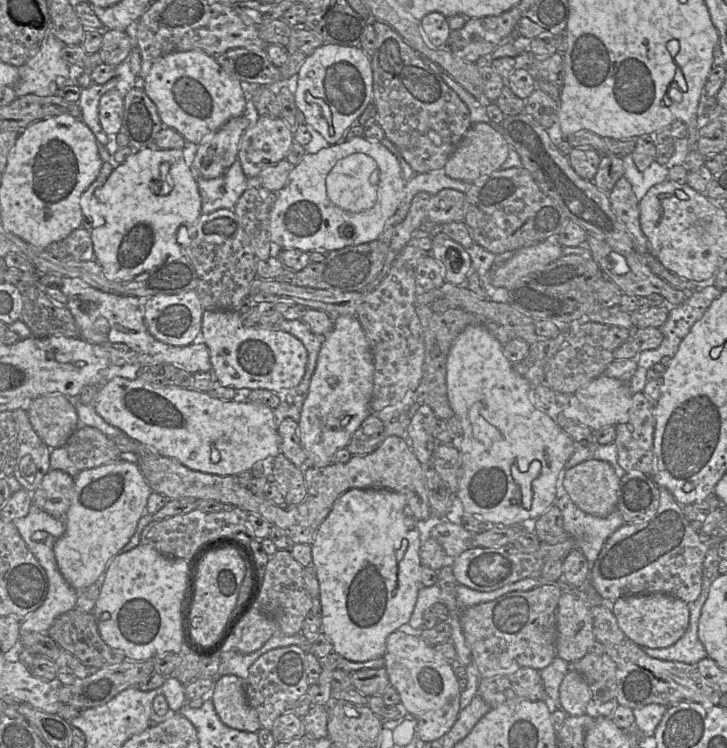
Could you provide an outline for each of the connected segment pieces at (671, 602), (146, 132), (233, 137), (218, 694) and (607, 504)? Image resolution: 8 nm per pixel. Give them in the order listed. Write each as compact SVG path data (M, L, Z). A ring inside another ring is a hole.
M663 594L625 595L610 603L620 629L640 647L666 648L676 643L688 630L690 610L683 600Z
M131 88L124 96L124 112L122 127L119 132L124 132L129 139L129 146L134 151L153 146L154 139L163 128L163 123L154 102L147 96L143 89Z
M247 100L247 110L243 115L230 119L198 145L191 163L196 180L217 178L229 169L238 159L243 133L258 117L253 105Z
M218 677L211 699L218 717L226 726L245 732L261 729L256 711L247 702L244 681L239 677Z
M589 458L566 472L563 487L582 511L605 517L617 508L620 479L611 464Z

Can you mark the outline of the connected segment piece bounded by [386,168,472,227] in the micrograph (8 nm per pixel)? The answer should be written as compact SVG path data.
M444 168L428 173L416 173L406 182L403 200L395 214L386 221L386 224L394 224L396 227L401 223L407 216L413 197L419 192L435 195L442 189L455 189L465 194L470 189L471 184L450 178L445 173Z

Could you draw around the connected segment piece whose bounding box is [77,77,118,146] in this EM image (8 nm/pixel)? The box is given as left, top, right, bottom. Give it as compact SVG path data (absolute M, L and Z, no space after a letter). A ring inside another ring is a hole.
M117 77L110 79L105 84L92 84L83 88L80 99L77 102L81 109L81 119L93 132L97 141L106 146L109 136L104 132L99 121L99 101L106 92L116 88L118 84Z

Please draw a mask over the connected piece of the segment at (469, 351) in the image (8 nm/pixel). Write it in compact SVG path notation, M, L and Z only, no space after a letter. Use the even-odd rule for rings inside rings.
M481 325L467 326L453 341L446 362L446 385L450 407L462 426L462 437L458 447L461 468L455 496L460 500L464 514L495 524L503 524L506 527L515 523L533 522L554 505L557 478L575 451L575 441L545 411L534 407L530 400L528 380L512 369L512 363L504 355L503 345ZM475 402L482 403L481 416L494 426L491 449L486 448L485 443L473 435L468 410ZM534 460L540 462L541 470L537 478L532 481L532 505L527 510L521 506L521 493L511 476L511 466L517 464L520 472L527 472Z

